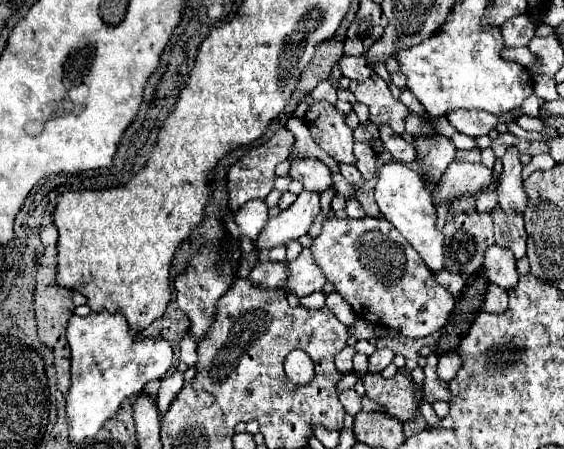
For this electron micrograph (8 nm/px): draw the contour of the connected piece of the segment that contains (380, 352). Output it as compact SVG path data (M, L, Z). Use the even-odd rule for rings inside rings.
M377 349L371 357L369 357L369 373L381 373L393 359L393 351L391 349Z

